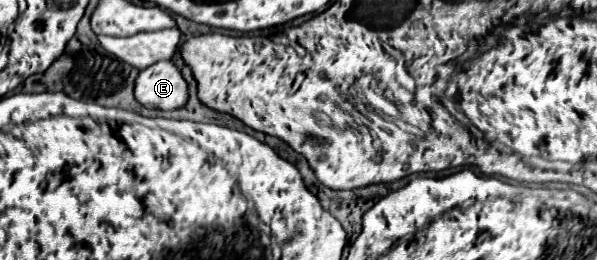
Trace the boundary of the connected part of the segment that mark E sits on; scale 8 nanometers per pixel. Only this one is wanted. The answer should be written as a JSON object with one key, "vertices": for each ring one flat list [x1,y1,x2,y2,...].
{"vertices":[[160,61,136,77,136,99,152,109,182,109,188,101,188,83,172,61]]}

